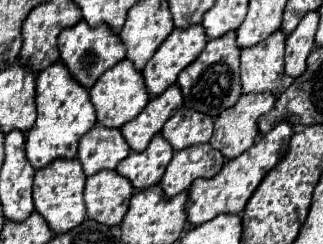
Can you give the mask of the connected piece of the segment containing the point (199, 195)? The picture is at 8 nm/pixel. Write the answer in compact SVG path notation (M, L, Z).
M280 122L276 124L268 134L264 134L252 148L248 148L242 156L228 160L222 170L214 178L196 178L188 190L190 200L186 204L188 222L192 226L198 226L206 220L212 220L214 216L226 212L226 214L240 214L252 196L252 192L258 188L258 184L264 180L264 176L278 164L278 160L286 154L286 148L292 138L292 124Z

